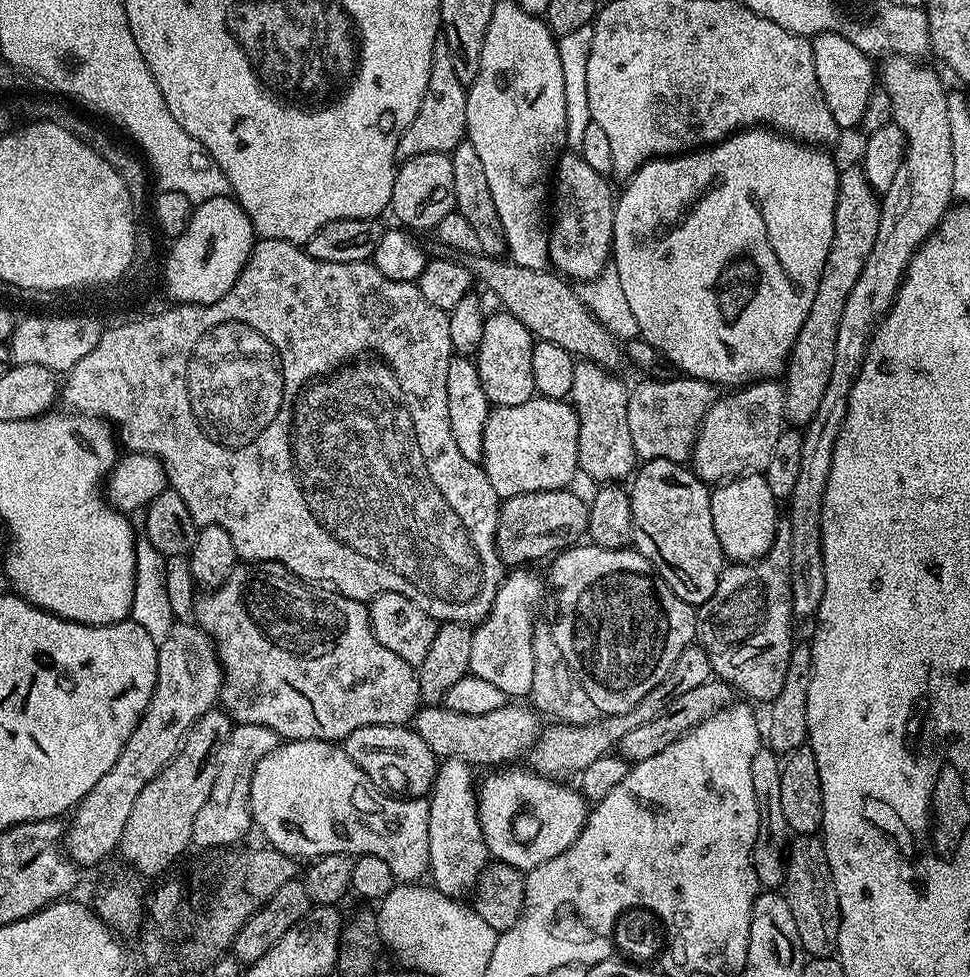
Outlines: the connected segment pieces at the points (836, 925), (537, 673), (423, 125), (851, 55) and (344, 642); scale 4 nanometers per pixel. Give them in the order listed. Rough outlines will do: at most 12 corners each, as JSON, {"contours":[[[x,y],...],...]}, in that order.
{"contours":[[[819,835],[791,837],[783,887],[805,953],[833,955],[840,903]],[[551,623],[532,626],[530,704],[565,724],[598,713],[556,641]],[[434,42],[430,82],[398,138],[401,161],[466,139],[467,87]],[[842,34],[811,37],[818,86],[842,130],[863,125],[873,61]],[[273,560],[196,600],[219,707],[343,742],[421,707],[368,604]]]}

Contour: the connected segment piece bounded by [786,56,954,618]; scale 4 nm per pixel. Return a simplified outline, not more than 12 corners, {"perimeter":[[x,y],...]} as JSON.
{"perimeter":[[883,61],[904,161],[846,298],[830,383],[803,425],[786,516],[793,617],[826,590],[822,502],[876,325],[954,195],[948,92]]}

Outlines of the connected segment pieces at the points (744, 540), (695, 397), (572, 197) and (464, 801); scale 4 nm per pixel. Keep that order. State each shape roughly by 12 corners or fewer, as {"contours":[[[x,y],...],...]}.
{"contours":[[[763,475],[726,480],[710,514],[725,557],[748,564],[776,537]],[[641,379],[626,422],[641,461],[684,464],[718,399],[706,380]],[[579,151],[554,169],[548,263],[572,282],[609,267],[614,191]],[[445,759],[429,799],[430,884],[469,895],[490,863],[473,765]]]}

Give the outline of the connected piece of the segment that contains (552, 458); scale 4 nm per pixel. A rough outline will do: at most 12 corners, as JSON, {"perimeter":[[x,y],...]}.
{"perimeter":[[539,394],[493,407],[482,467],[502,498],[568,488],[580,419]]}

